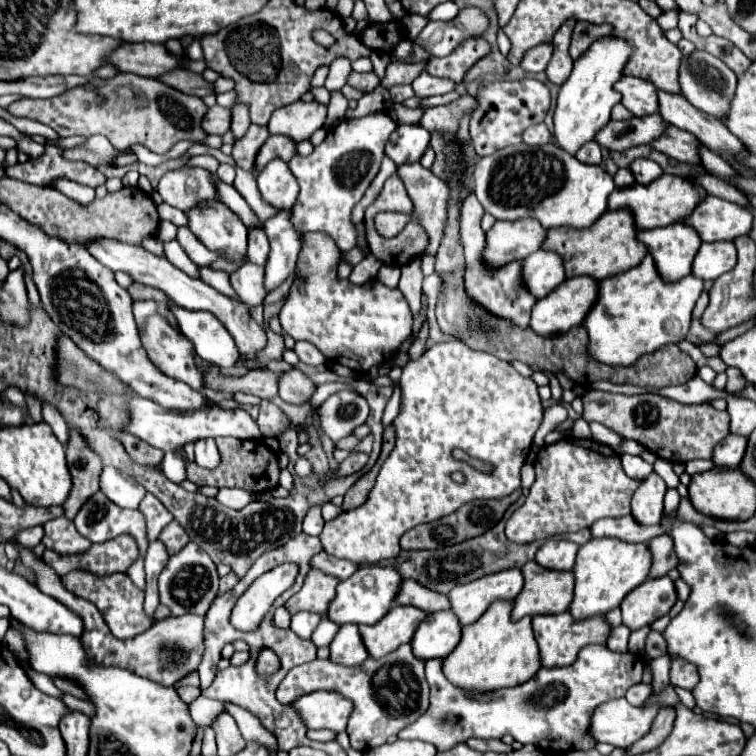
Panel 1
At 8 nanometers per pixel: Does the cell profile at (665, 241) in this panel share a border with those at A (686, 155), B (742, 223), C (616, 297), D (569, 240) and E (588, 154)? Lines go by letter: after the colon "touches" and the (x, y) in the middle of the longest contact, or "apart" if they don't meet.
A: apart
B: touches (693, 229)
C: touches (660, 273)
D: touches (642, 242)
E: apart

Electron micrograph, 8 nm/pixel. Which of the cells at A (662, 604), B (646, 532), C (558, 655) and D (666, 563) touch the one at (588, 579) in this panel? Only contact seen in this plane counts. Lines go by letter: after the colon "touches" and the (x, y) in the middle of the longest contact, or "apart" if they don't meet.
A: touches (631, 590)
B: touches (619, 539)
C: touches (585, 618)
D: touches (650, 558)

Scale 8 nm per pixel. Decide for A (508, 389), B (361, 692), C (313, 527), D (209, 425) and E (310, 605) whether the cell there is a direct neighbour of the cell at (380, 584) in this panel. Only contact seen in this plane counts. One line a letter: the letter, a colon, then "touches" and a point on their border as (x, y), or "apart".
A: touches (369, 564)
B: apart
C: apart
D: apart
E: touches (333, 598)

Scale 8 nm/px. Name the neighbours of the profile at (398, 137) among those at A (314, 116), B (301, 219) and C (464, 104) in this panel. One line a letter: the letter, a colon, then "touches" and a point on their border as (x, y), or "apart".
A: apart
B: touches (387, 140)
C: touches (424, 127)

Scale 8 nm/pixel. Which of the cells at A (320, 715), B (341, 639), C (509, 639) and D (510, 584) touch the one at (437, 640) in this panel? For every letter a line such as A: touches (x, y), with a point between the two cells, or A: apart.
A: apart
B: apart
C: touches (456, 645)
D: touches (457, 617)

